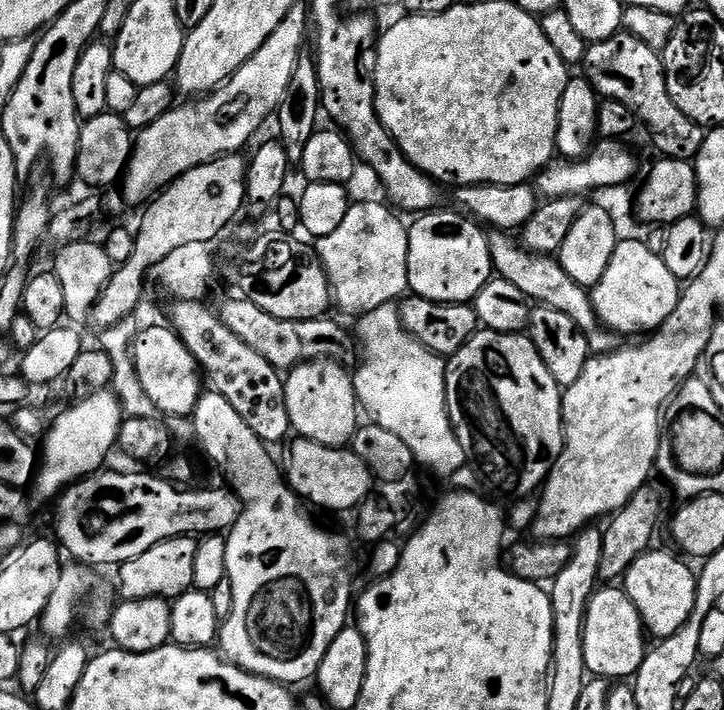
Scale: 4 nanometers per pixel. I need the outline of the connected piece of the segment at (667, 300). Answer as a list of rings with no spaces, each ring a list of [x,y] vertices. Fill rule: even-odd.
[[[621,239],[610,258],[610,266],[606,266],[606,274],[602,274],[595,288],[591,289],[590,295],[596,316],[605,328],[617,334],[623,334],[623,332],[648,334],[653,330],[659,330],[662,322],[666,322],[666,318],[674,314],[674,306],[678,306],[682,295],[682,284],[674,278],[674,274],[670,274],[663,255],[657,249],[655,252],[654,249],[647,248],[640,240]]]

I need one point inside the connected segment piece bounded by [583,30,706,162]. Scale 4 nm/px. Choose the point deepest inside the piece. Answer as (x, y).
(622, 68)

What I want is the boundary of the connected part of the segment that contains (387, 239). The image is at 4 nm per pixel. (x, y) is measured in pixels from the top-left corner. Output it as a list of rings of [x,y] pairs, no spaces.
[[[378,202],[353,203],[348,209],[346,218],[342,218],[342,223],[332,233],[319,237],[315,241],[314,251],[321,266],[328,274],[335,307],[337,309],[340,307],[342,311],[349,312],[353,318],[362,317],[370,311],[378,310],[379,307],[399,301],[409,291],[408,228],[395,214],[397,215],[384,202],[381,204]]]

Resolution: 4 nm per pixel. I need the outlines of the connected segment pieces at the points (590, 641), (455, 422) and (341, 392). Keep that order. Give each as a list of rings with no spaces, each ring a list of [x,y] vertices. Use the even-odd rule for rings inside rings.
[[[600,586],[593,592],[584,619],[586,666],[593,677],[620,682],[635,677],[646,651],[644,619],[620,586]]]
[[[477,331],[470,342],[447,361],[445,394],[448,417],[457,436],[494,487],[509,492],[513,498],[528,498],[535,488],[536,491],[543,489],[564,449],[564,397],[560,383],[550,374],[546,362],[542,362],[542,354],[531,335]]]
[[[307,360],[287,373],[284,398],[293,433],[331,448],[351,441],[358,427],[358,401],[353,373],[344,368],[347,367],[343,363],[334,360]]]

